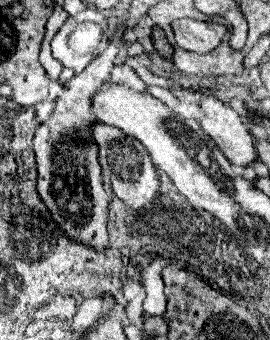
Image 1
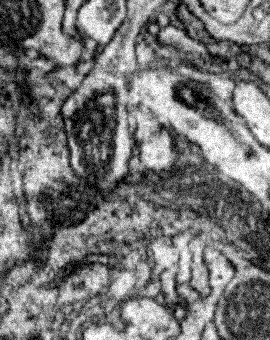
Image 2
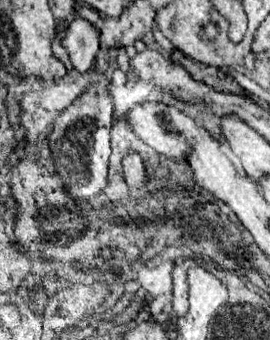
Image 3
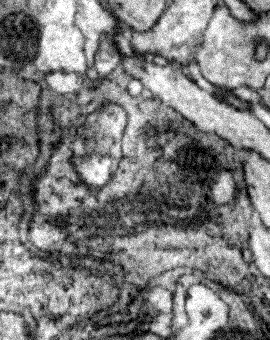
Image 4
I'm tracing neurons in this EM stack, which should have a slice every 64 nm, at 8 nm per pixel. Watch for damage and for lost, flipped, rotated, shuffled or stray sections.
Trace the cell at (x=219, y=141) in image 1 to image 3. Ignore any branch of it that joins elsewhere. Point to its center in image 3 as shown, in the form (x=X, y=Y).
(x=259, y=159)

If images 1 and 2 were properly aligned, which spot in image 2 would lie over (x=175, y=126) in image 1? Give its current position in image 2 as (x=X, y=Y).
(x=198, y=99)

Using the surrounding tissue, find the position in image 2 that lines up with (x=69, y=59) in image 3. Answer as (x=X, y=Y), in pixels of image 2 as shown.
(x=92, y=30)

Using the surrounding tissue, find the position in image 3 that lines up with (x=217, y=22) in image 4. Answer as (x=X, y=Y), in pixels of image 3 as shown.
(x=191, y=0)

